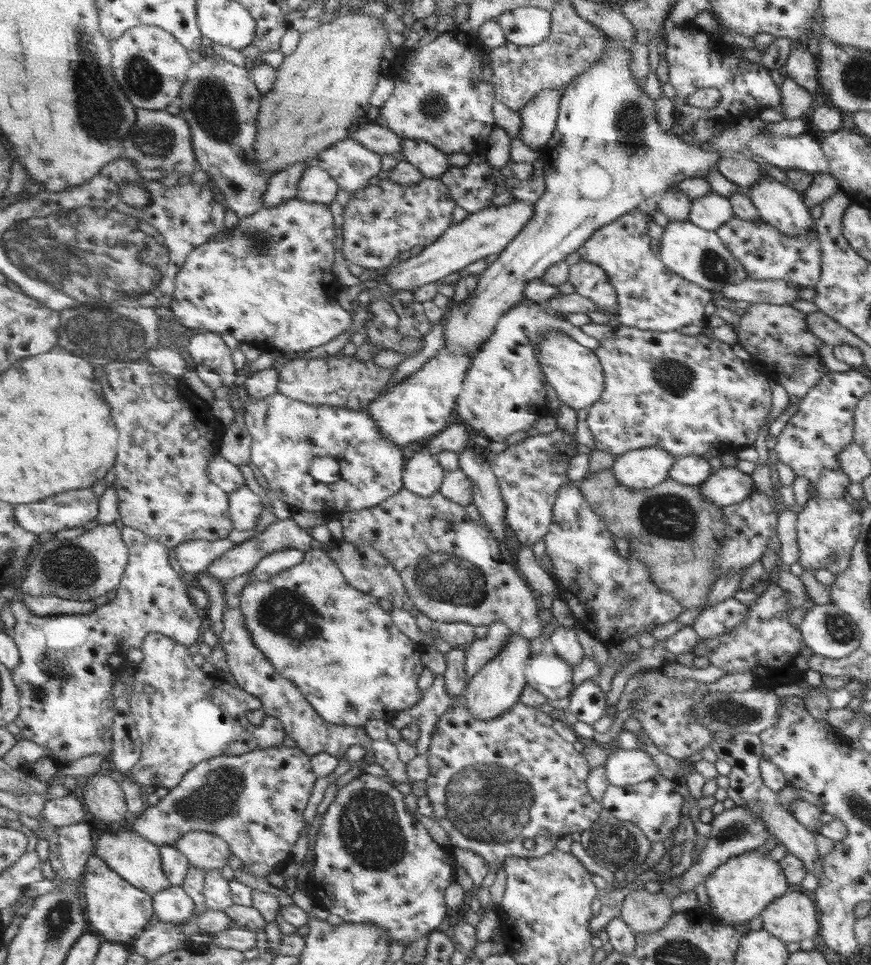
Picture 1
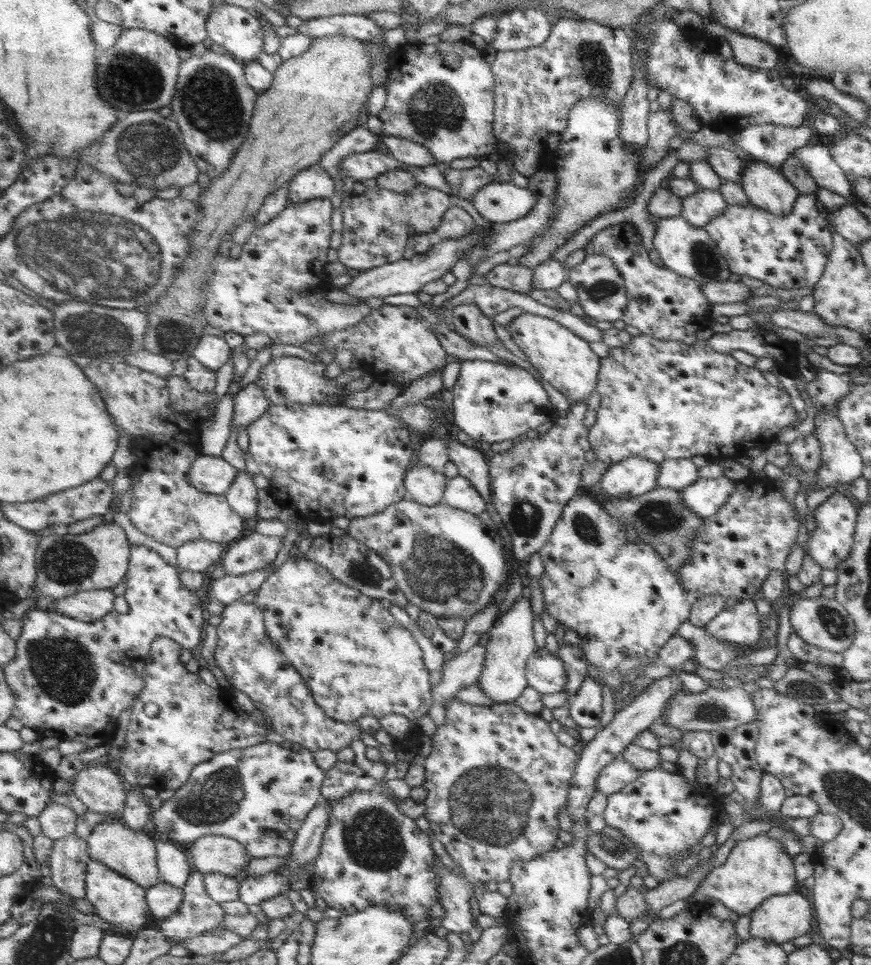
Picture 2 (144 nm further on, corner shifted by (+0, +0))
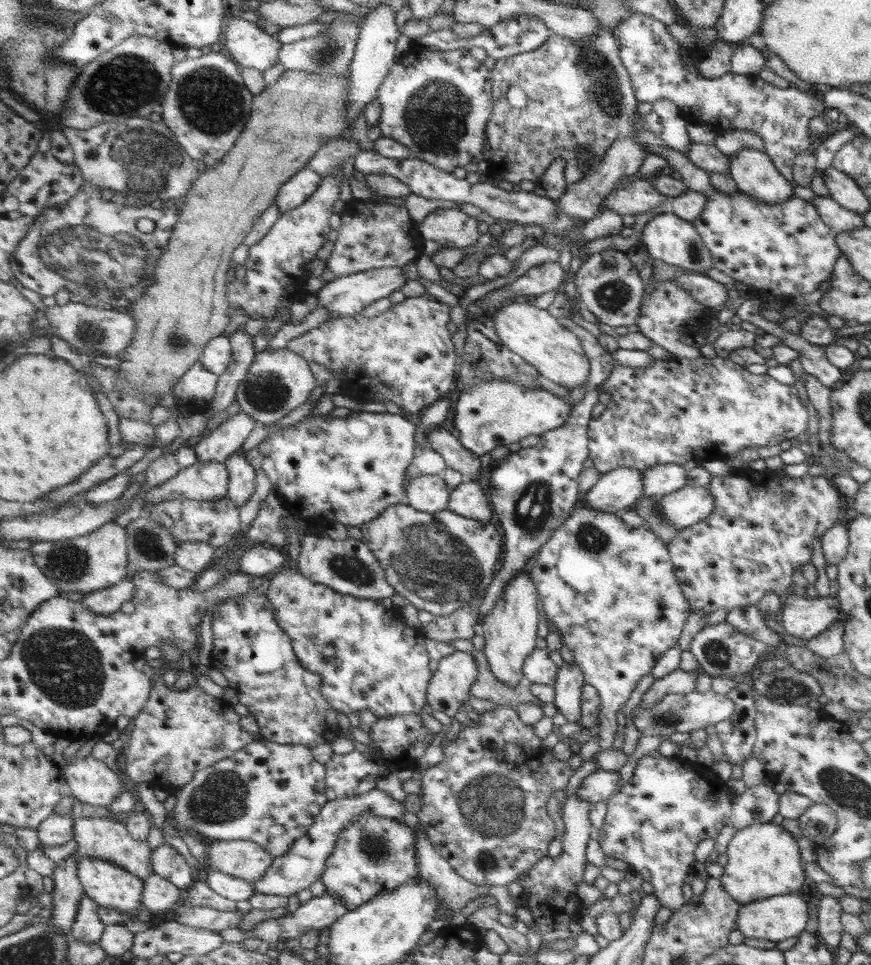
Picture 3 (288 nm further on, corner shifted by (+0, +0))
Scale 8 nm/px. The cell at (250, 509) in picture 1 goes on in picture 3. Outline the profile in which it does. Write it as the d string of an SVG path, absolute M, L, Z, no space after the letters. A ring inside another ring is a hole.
M235 452L227 462L227 468L231 472L231 482L229 482L229 498L241 506L245 506L249 502L249 498L255 494L255 474L257 470L253 470L249 466L249 462L245 460L243 454Z

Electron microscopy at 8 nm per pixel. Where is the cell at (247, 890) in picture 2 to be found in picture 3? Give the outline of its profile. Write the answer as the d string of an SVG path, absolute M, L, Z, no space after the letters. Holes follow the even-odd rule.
M371 790L365 796L359 798L347 798L347 800L329 800L319 818L315 818L315 824L311 824L311 830L299 838L295 842L295 846L291 848L291 852L287 852L285 856L275 858L275 862L271 864L271 868L267 870L267 874L253 882L255 886L255 896L265 894L265 896L293 896L305 888L309 888L313 882L323 878L323 872L327 868L327 860L331 858L331 854L335 852L339 834L353 822L353 818L357 818L361 812L371 812L371 814L379 814L379 816L393 816L393 818L403 818L407 812L405 802L395 800L393 796L389 796L383 790Z

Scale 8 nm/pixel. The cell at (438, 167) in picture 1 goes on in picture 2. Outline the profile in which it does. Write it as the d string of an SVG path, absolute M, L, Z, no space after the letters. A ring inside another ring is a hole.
M383 134L383 144L385 144L385 148L389 148L389 152L391 152L393 158L401 160L407 166L427 168L427 166L435 166L437 164L435 154L427 146L417 144L413 140L395 138L395 136L385 136Z

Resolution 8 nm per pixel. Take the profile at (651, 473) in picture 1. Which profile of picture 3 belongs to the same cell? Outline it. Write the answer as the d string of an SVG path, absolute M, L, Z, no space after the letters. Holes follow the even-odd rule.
M619 466L599 476L585 496L585 502L601 512L621 514L643 498L643 470Z

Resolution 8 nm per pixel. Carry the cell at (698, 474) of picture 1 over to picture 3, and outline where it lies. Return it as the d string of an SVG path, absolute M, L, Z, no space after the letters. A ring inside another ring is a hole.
M655 464L643 470L643 496L667 496L687 484L681 464Z

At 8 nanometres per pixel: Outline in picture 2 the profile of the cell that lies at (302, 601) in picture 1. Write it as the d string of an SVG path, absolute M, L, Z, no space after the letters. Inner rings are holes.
M305 556L287 560L263 584L263 588L255 592L253 604L265 616L269 638L279 646L287 664L291 664L291 668L295 668L309 684L315 700L327 716L343 724L355 724L363 716L375 716L381 720L391 714L401 714L415 722L433 706L435 694L431 690L429 670L423 664L423 648L413 632L399 624L391 610L381 606L381 600L343 584L325 566L307 560Z

